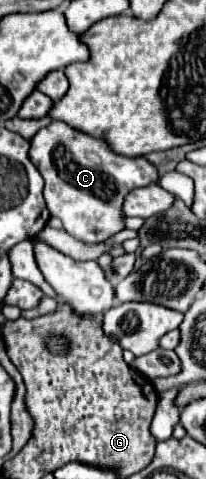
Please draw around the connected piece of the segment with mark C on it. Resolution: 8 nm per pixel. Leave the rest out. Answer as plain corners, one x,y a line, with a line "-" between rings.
53,121
31,139
29,157
45,179
45,201
47,201
49,213
53,217
59,217
63,223
63,229
69,235
81,239
83,243
103,243
109,237
123,231
125,215
121,207
123,207
125,195
135,187
145,187
145,185
157,183
159,179
157,167
153,167
153,163
149,163
145,157
117,155
115,151
109,151
109,145
103,139
91,139
91,135
85,135
75,127
67,127
63,121

